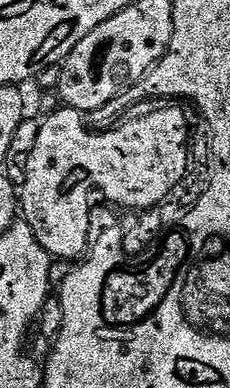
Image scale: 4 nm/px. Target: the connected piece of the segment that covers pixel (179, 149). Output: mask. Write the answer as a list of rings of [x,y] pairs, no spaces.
[[[148,103],[109,133],[91,133],[84,126],[85,114],[77,109],[60,107],[40,125],[32,150],[28,153],[28,166],[24,169],[24,189],[19,190],[18,205],[23,220],[34,231],[38,243],[49,257],[75,262],[89,252],[90,215],[94,206],[92,196],[101,193],[103,200],[114,207],[117,201],[130,205],[150,205],[159,201],[168,189],[179,180],[180,174],[190,166],[188,159],[188,117],[176,103]]]

